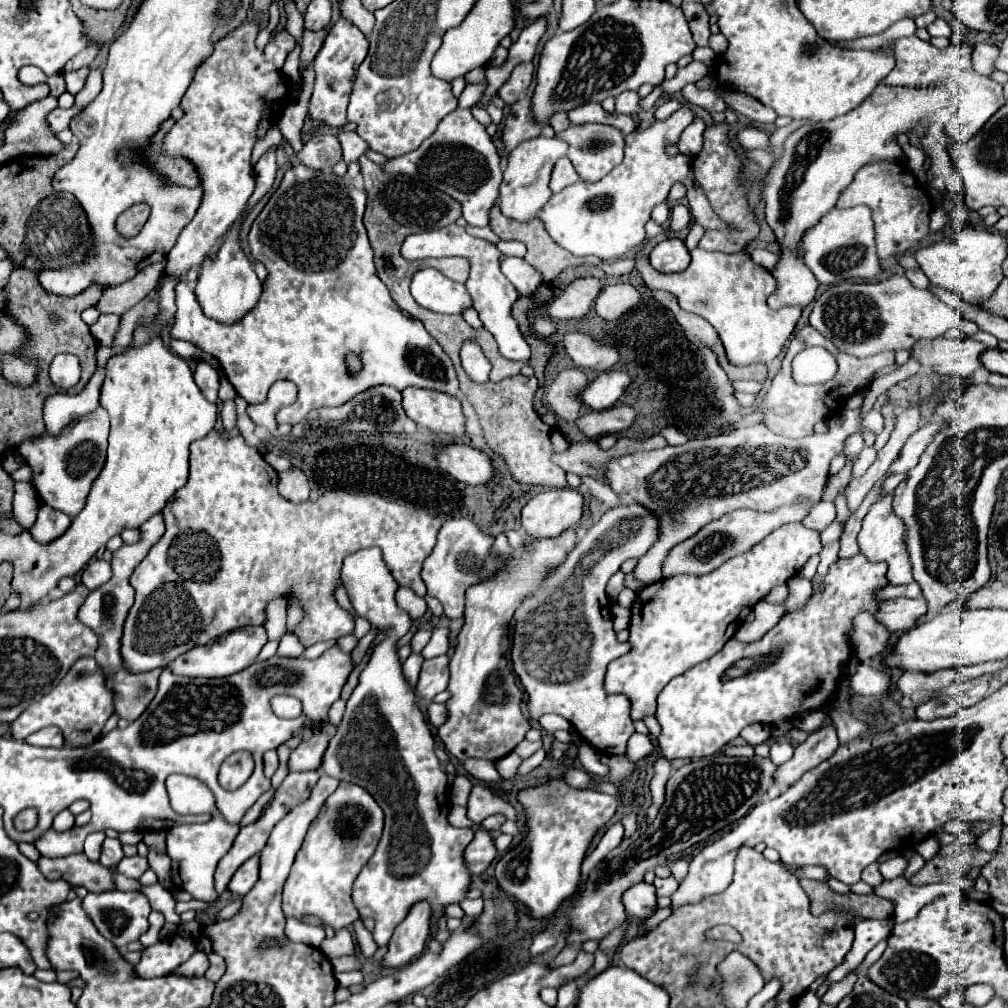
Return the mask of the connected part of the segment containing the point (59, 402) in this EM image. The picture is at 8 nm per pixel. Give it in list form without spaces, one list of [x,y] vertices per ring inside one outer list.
[[[98,367],[84,391],[70,395],[70,393],[52,393],[44,401],[44,423],[46,431],[56,435],[68,423],[92,413],[100,403],[100,389],[106,377],[106,367]]]

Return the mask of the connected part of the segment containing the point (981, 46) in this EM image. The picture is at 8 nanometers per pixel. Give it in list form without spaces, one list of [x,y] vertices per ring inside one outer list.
[[[978,43],[972,51],[972,67],[980,75],[990,75],[994,71],[994,59],[998,57],[998,47],[988,43]]]

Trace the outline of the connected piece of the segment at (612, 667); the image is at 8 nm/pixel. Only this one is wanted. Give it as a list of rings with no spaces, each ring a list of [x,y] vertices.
[[[788,523],[772,531],[750,551],[726,561],[708,575],[678,575],[644,587],[632,607],[630,645],[632,651],[612,661],[606,671],[604,689],[622,693],[632,703],[632,719],[644,719],[656,711],[658,693],[696,663],[716,655],[734,637],[744,617],[772,587],[794,577],[804,563],[820,553],[820,535],[802,523]]]

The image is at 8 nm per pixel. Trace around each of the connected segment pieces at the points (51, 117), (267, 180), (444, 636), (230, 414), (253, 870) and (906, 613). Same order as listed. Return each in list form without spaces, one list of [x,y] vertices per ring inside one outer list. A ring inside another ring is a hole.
[[[56,107],[56,109],[54,109],[54,111],[50,111],[50,113],[48,113],[48,117],[46,117],[48,129],[50,129],[52,133],[64,131],[64,129],[70,125],[72,117],[74,117],[74,115],[78,115],[78,113],[82,113],[82,109],[80,109],[80,107],[70,107],[70,109]]]
[[[270,149],[266,155],[262,155],[262,159],[254,165],[254,173],[256,173],[256,189],[252,193],[252,197],[248,199],[246,205],[246,213],[250,213],[250,209],[270,191],[272,183],[274,183],[274,175],[276,175],[276,149]]]
[[[434,629],[432,639],[422,649],[424,659],[432,659],[432,657],[438,657],[438,655],[444,655],[446,651],[448,651],[448,629]]]
[[[225,401],[223,402],[223,408],[220,413],[222,417],[222,423],[224,423],[224,429],[228,429],[228,431],[232,431],[232,429],[236,429],[236,405],[234,401]]]
[[[254,855],[250,857],[236,873],[234,873],[234,879],[230,881],[230,891],[236,893],[236,895],[246,895],[254,883],[258,881],[258,867],[260,867],[260,857]]]
[[[888,599],[878,605],[874,619],[884,625],[888,631],[906,631],[916,625],[916,621],[926,613],[926,601],[918,599]]]

